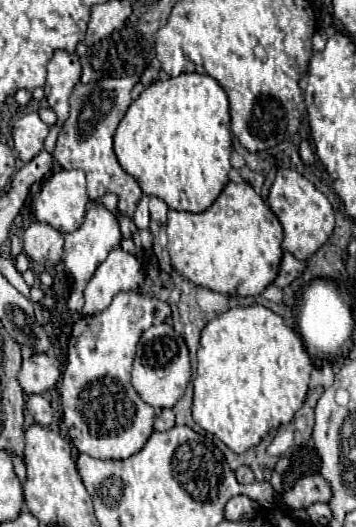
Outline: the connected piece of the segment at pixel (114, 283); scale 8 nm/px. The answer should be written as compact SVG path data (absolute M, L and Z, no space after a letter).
M121 247L113 249L85 285L83 313L87 315L103 311L111 303L115 293L137 289L141 281L143 275L137 259Z

